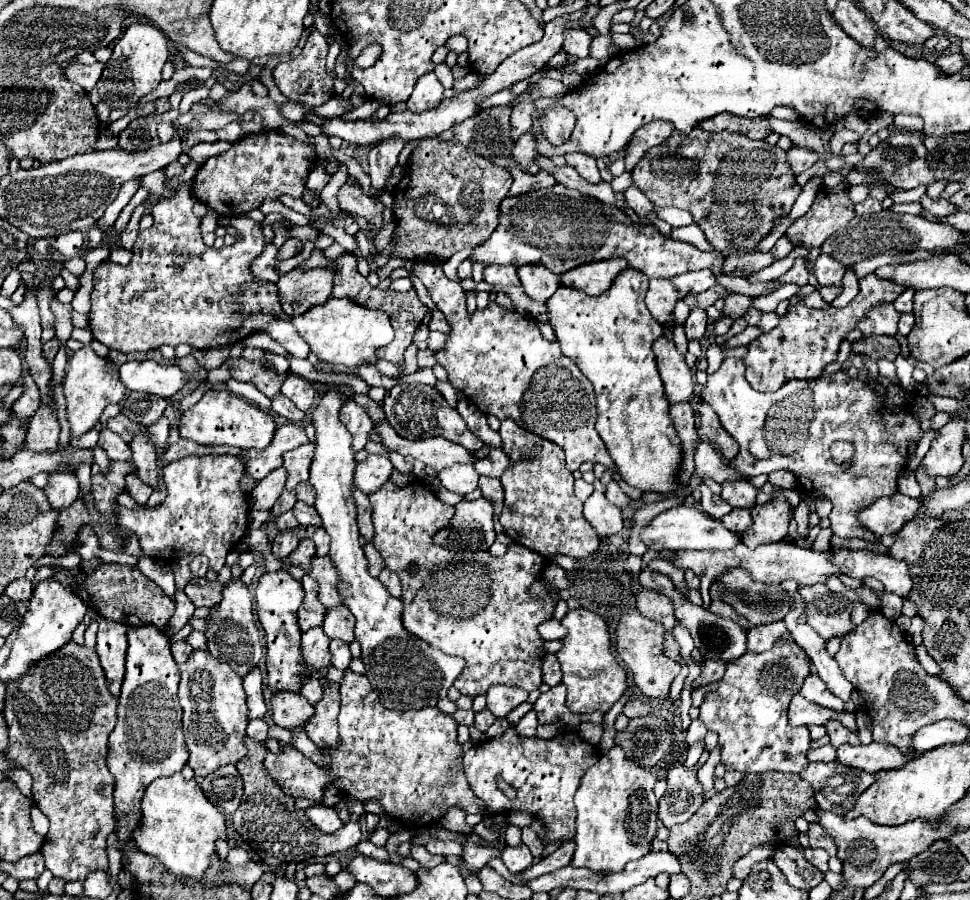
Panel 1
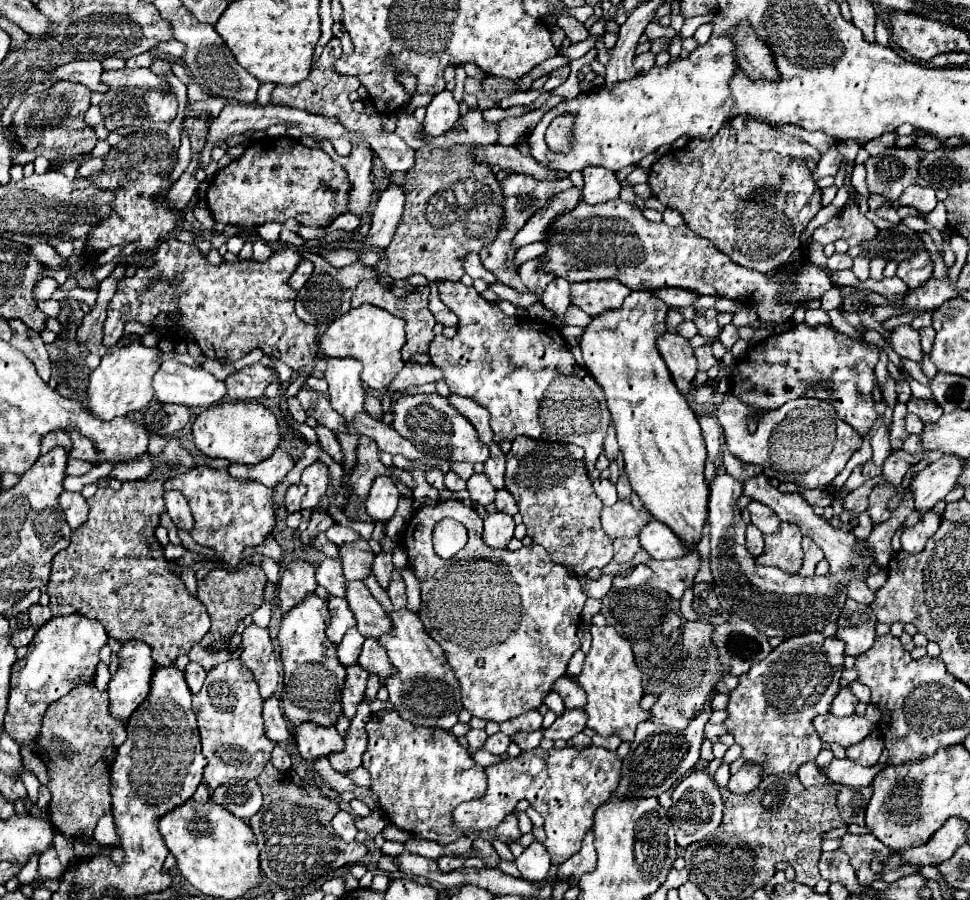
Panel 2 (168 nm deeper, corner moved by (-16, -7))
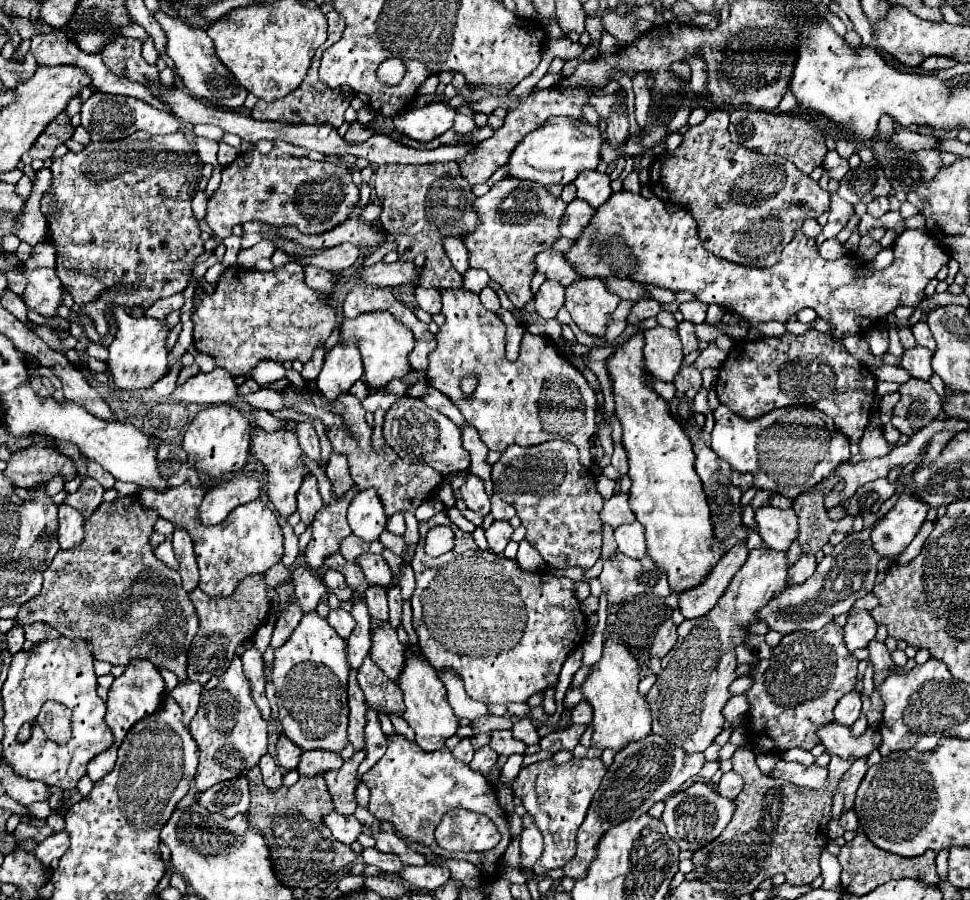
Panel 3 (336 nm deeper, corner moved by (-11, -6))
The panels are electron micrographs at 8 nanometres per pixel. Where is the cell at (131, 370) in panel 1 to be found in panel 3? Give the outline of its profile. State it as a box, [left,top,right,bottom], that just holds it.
[171,368,237,406]

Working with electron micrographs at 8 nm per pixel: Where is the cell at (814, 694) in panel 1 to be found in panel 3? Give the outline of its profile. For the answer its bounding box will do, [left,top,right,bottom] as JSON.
[835,690,861,726]

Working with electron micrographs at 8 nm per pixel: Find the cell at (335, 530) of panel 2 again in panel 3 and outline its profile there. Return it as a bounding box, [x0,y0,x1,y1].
[341,534,369,562]

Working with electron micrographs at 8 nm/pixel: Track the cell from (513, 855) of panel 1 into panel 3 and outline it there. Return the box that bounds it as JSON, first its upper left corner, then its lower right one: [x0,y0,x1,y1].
[521,826,543,872]

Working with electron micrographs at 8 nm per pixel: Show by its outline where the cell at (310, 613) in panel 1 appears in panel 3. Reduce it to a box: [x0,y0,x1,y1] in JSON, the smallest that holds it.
[327,608,355,638]

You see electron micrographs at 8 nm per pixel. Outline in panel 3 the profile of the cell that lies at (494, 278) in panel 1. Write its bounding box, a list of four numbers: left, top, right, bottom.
[535,250,579,286]

